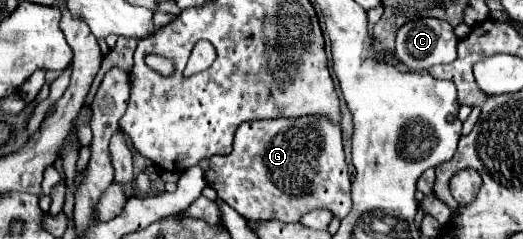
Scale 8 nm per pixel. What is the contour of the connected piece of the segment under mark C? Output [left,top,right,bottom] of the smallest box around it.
[395,17,457,71]

